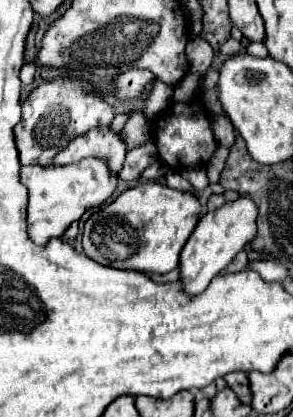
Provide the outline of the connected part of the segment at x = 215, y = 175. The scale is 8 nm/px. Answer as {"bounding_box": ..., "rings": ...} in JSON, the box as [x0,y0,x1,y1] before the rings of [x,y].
{"bounding_box":[206,146,229,183],"rings":[[[218,146],[212,158],[206,164],[207,176],[210,183],[217,183],[220,179],[222,170],[229,154],[229,149],[223,146]]]}

